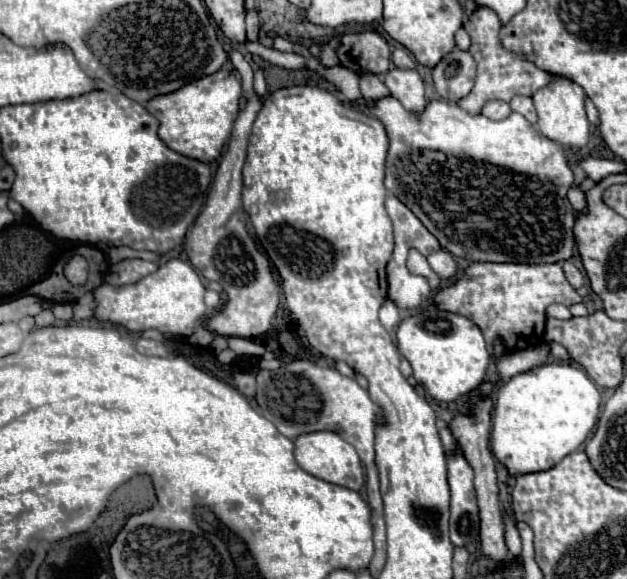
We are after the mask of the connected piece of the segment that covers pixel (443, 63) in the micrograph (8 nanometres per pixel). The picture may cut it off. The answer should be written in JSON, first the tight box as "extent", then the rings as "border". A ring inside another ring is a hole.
{"extent":[432,50,476,102],"border":[[[452,50],[432,70],[436,92],[448,102],[460,102],[474,86],[476,62],[470,52]]]}

